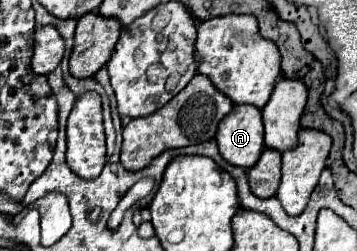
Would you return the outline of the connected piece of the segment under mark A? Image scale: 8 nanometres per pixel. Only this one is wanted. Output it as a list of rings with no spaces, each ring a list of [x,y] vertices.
[[[235,106],[233,112],[219,122],[215,140],[219,154],[229,164],[253,168],[265,150],[261,110],[255,106]]]

